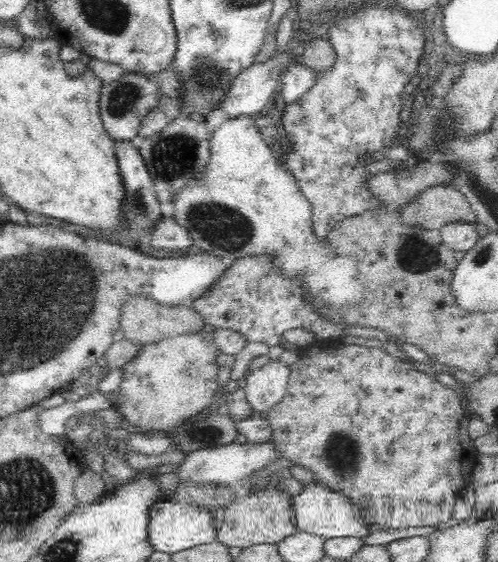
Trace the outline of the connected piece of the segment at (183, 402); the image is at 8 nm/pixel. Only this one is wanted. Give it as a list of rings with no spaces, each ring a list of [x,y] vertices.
[[[205,331],[145,345],[123,366],[125,379],[116,390],[117,411],[144,428],[166,428],[200,414],[213,402],[214,394],[223,389],[217,380],[216,352],[213,333]]]

